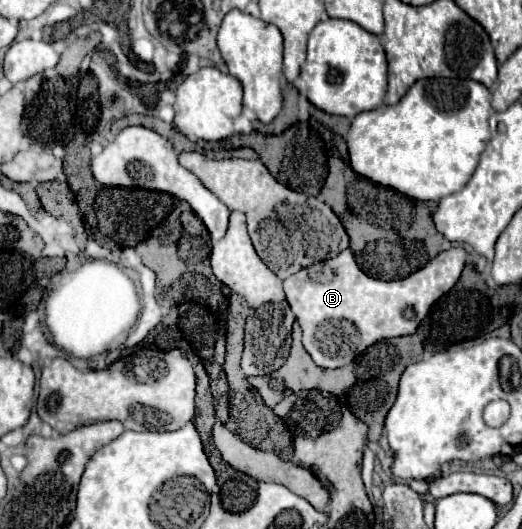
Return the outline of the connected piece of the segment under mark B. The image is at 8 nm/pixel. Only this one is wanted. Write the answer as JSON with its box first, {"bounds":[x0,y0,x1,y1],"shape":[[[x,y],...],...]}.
{"bounds":[283,246,467,368],"shape":[[[453,246],[407,278],[387,282],[367,276],[347,248],[335,258],[317,262],[289,276],[283,288],[301,324],[303,346],[313,362],[321,368],[339,368],[379,340],[415,334],[431,306],[457,284],[465,262],[467,252],[461,246]]]}

